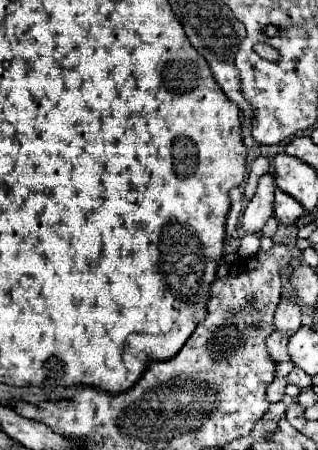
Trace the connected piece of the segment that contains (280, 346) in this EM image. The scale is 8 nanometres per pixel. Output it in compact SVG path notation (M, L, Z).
M279 331L271 333L269 339L267 339L267 351L269 355L273 357L275 363L281 363L281 361L289 361L289 355L287 355L287 341L289 341L291 335L281 335Z

